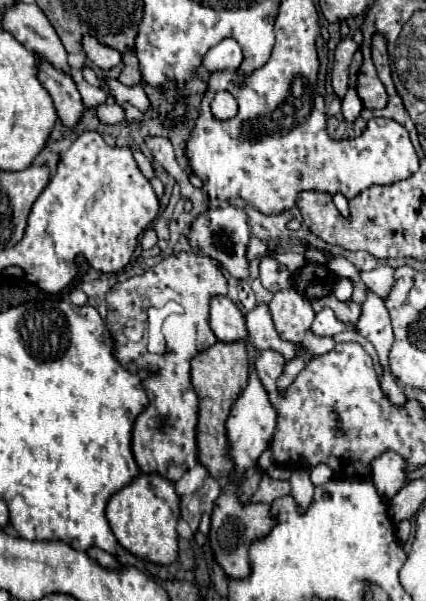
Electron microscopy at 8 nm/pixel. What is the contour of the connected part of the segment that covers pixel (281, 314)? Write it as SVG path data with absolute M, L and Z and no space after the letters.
M286 289L274 293L274 299L270 301L270 313L274 319L274 325L282 339L296 341L304 349L308 349L312 355L322 355L334 349L332 337L318 337L312 335L312 307L310 301L304 299L296 289Z

